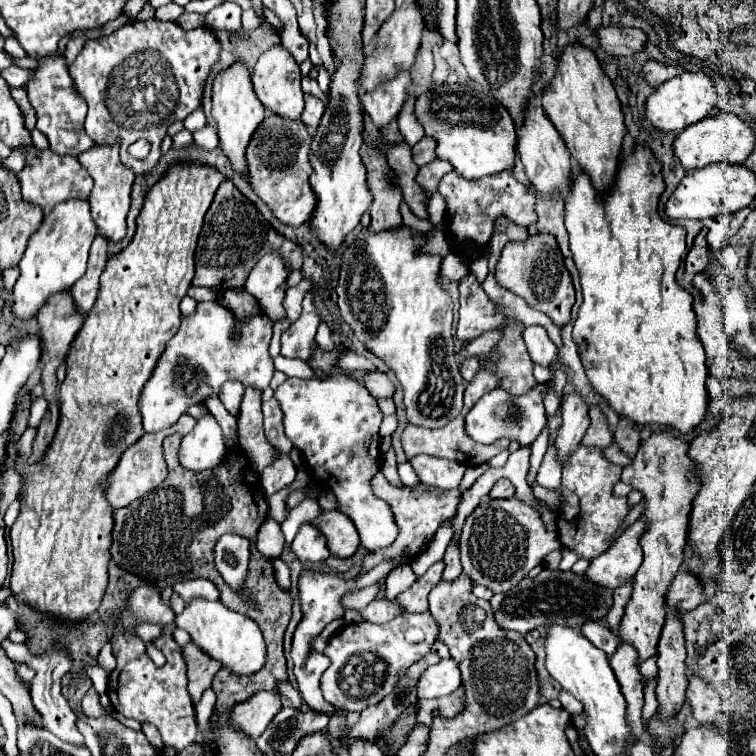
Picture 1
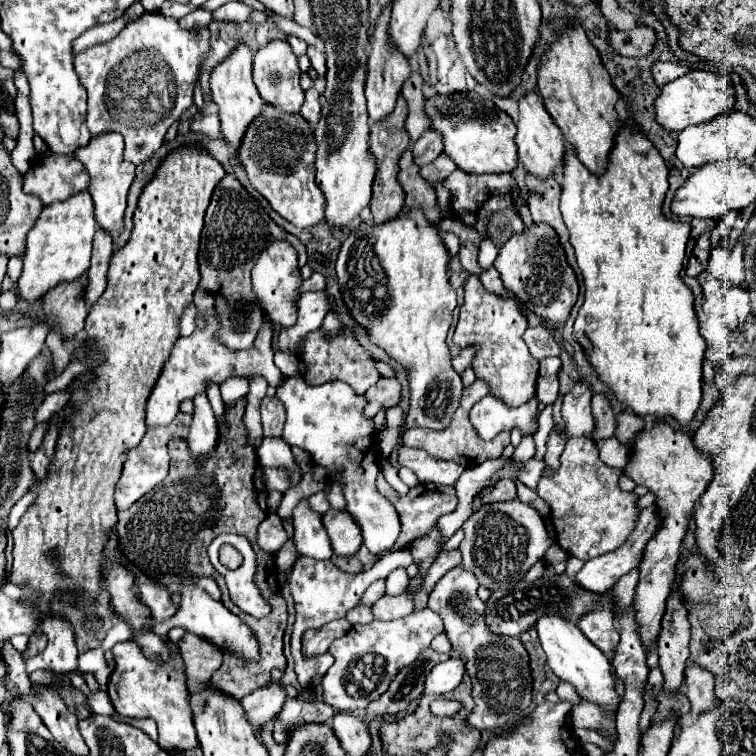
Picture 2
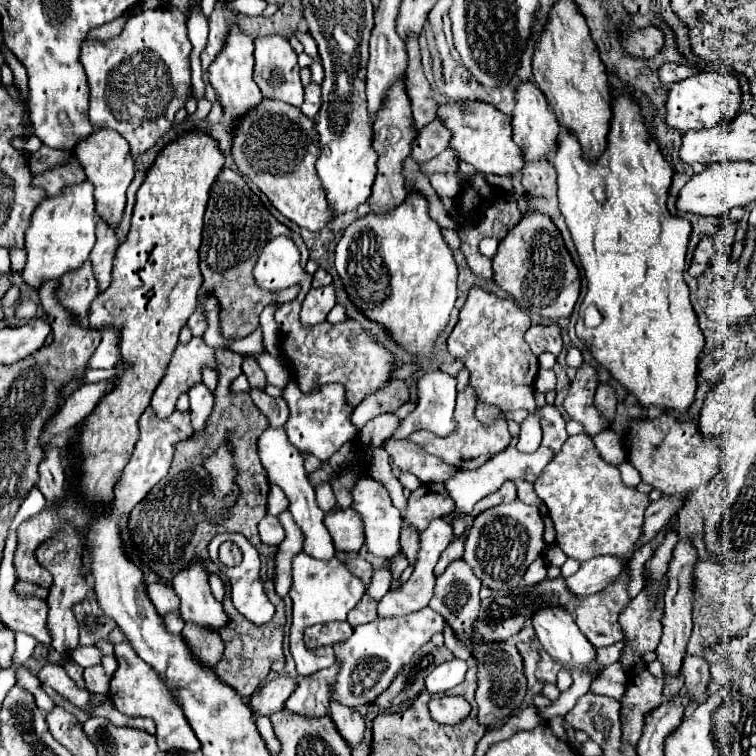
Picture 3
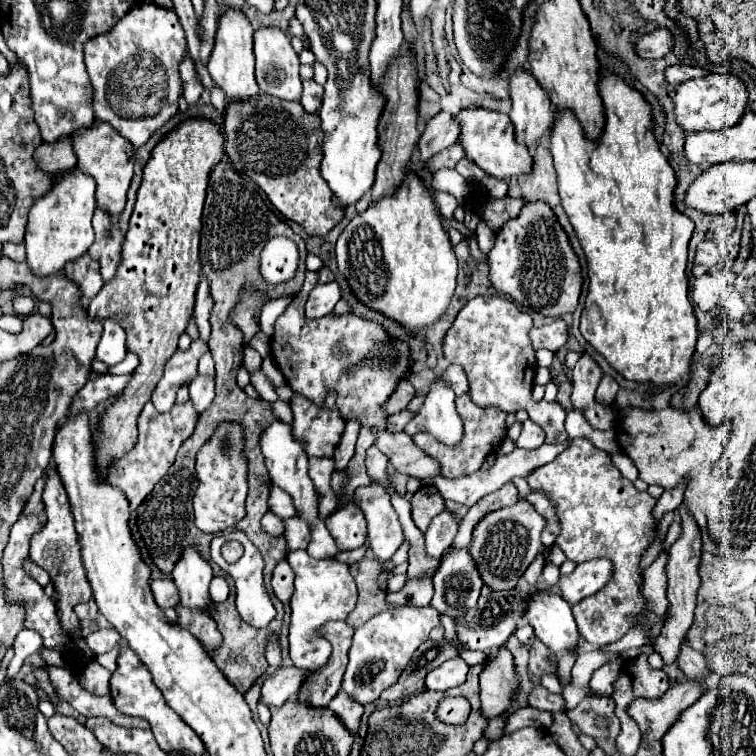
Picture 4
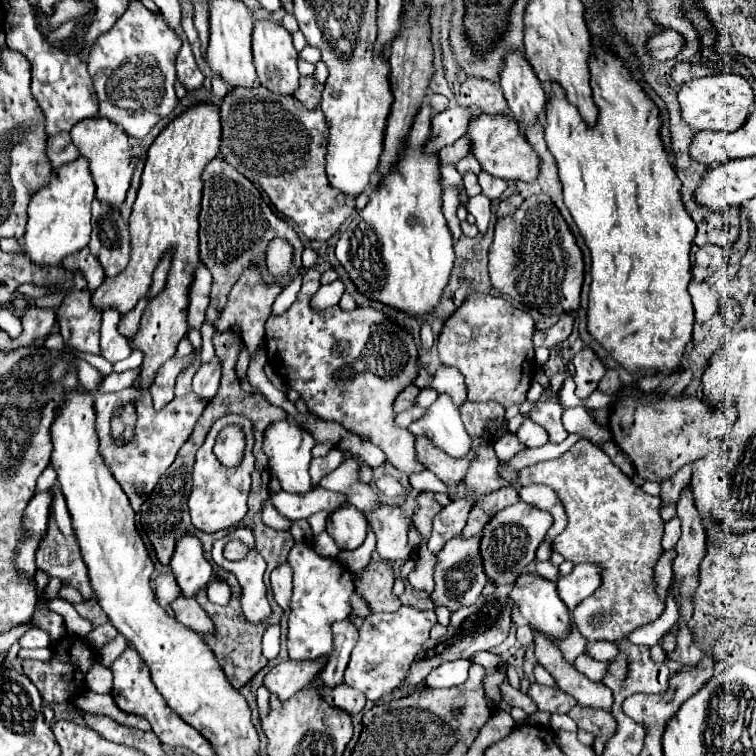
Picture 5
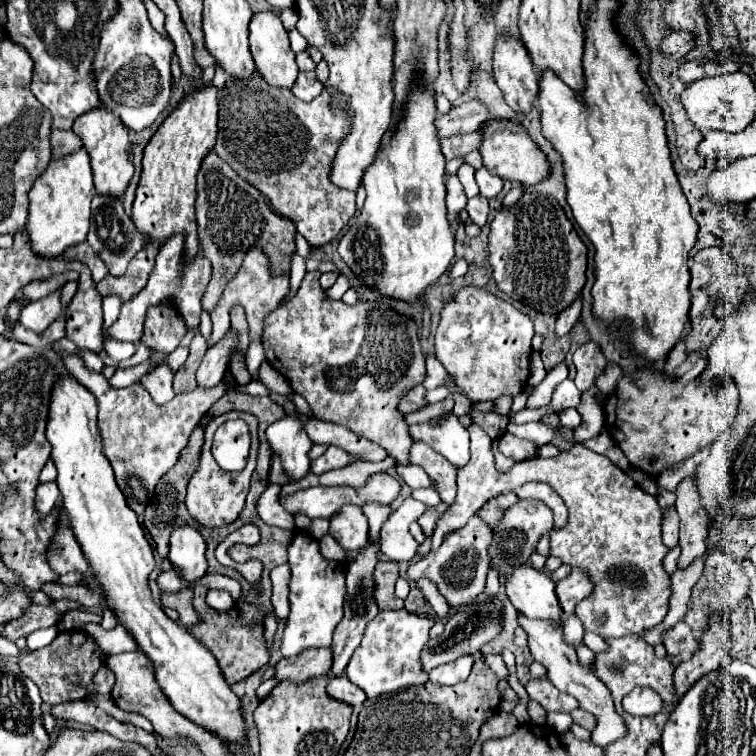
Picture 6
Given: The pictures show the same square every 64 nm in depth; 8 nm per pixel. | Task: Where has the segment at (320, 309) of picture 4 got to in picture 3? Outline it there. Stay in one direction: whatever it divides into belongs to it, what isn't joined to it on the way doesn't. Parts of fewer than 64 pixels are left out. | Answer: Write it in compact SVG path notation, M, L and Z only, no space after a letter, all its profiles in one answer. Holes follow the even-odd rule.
M324 286L324 288L312 288L308 294L306 294L306 300L302 304L302 312L300 312L300 318L302 318L302 324L320 324L326 320L328 312L334 308L336 304L336 292L334 292L334 286Z

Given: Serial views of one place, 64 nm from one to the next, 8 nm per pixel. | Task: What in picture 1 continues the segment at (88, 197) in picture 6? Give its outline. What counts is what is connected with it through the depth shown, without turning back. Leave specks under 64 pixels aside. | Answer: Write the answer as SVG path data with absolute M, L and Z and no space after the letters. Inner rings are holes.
M66 200L44 216L40 228L28 238L28 248L20 260L20 278L14 284L14 316L32 318L48 296L68 290L86 272L90 244L96 236L96 224L88 200Z

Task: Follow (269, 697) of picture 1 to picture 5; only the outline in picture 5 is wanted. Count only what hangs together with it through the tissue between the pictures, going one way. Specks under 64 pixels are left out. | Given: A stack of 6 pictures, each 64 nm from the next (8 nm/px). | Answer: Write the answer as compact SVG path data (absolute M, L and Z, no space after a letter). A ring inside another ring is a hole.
M316 658L316 660L286 660L276 664L264 678L264 686L280 696L280 700L294 696L298 690L306 688L308 682L314 682L320 670L324 668L326 658Z

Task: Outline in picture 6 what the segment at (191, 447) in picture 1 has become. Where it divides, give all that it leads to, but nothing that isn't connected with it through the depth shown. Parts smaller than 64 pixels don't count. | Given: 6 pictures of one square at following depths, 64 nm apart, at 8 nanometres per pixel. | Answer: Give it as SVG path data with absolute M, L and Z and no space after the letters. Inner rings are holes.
M230 328L224 338L214 344L212 348L208 348L208 352L204 354L196 378L198 378L198 386L202 388L212 388L216 386L224 374L226 374L226 364L228 364L228 356L238 350L238 332L234 328Z

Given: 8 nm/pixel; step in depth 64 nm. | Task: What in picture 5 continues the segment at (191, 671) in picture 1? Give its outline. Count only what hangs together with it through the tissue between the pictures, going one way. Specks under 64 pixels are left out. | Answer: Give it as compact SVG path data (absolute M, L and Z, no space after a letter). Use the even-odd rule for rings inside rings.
M180 594L180 596L170 604L170 608L174 610L176 620L182 622L184 626L192 628L194 632L204 632L204 634L212 632L212 622L210 622L210 618L206 616L206 612L198 606L198 602L196 602L194 598L186 598L186 596Z

